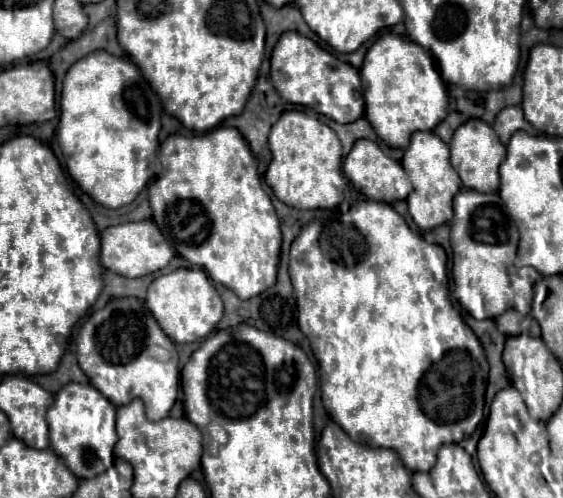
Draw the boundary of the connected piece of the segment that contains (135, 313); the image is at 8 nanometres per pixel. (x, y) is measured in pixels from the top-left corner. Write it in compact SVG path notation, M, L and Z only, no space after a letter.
M113 298L105 308L93 312L77 334L77 362L87 374L89 382L115 406L123 406L133 398L141 398L145 414L151 420L163 420L169 416L179 392L179 354L175 344L159 330L153 314L147 310L143 300L137 298Z

